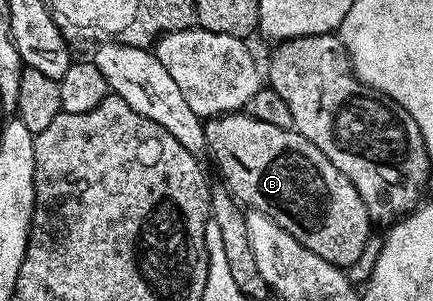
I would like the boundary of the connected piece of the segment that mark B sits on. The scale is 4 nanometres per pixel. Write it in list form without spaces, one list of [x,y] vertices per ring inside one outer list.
[[[245,112],[220,114],[206,119],[203,127],[210,157],[215,157],[215,166],[223,177],[222,185],[244,207],[269,216],[273,224],[285,228],[285,232],[289,232],[293,240],[305,244],[309,252],[317,252],[321,260],[329,260],[329,264],[340,268],[353,265],[369,248],[367,241],[371,238],[373,223],[365,200],[361,200],[357,188],[353,188],[349,179],[327,159],[325,152],[301,136],[298,130],[282,130],[273,124],[264,124]]]

